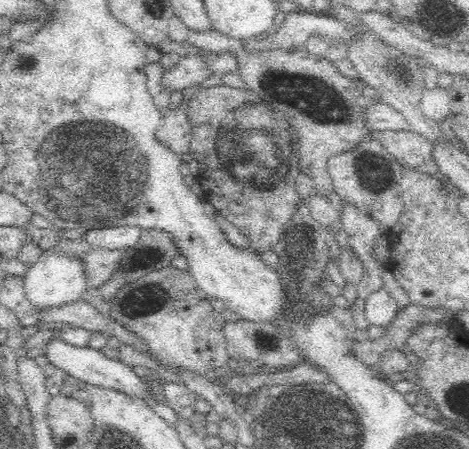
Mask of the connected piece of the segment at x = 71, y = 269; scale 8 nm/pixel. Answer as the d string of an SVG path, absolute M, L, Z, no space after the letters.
M44 252L40 259L27 269L23 276L26 299L38 312L46 307L61 306L82 300L82 295L90 287L84 273L84 262L80 258L59 252Z

